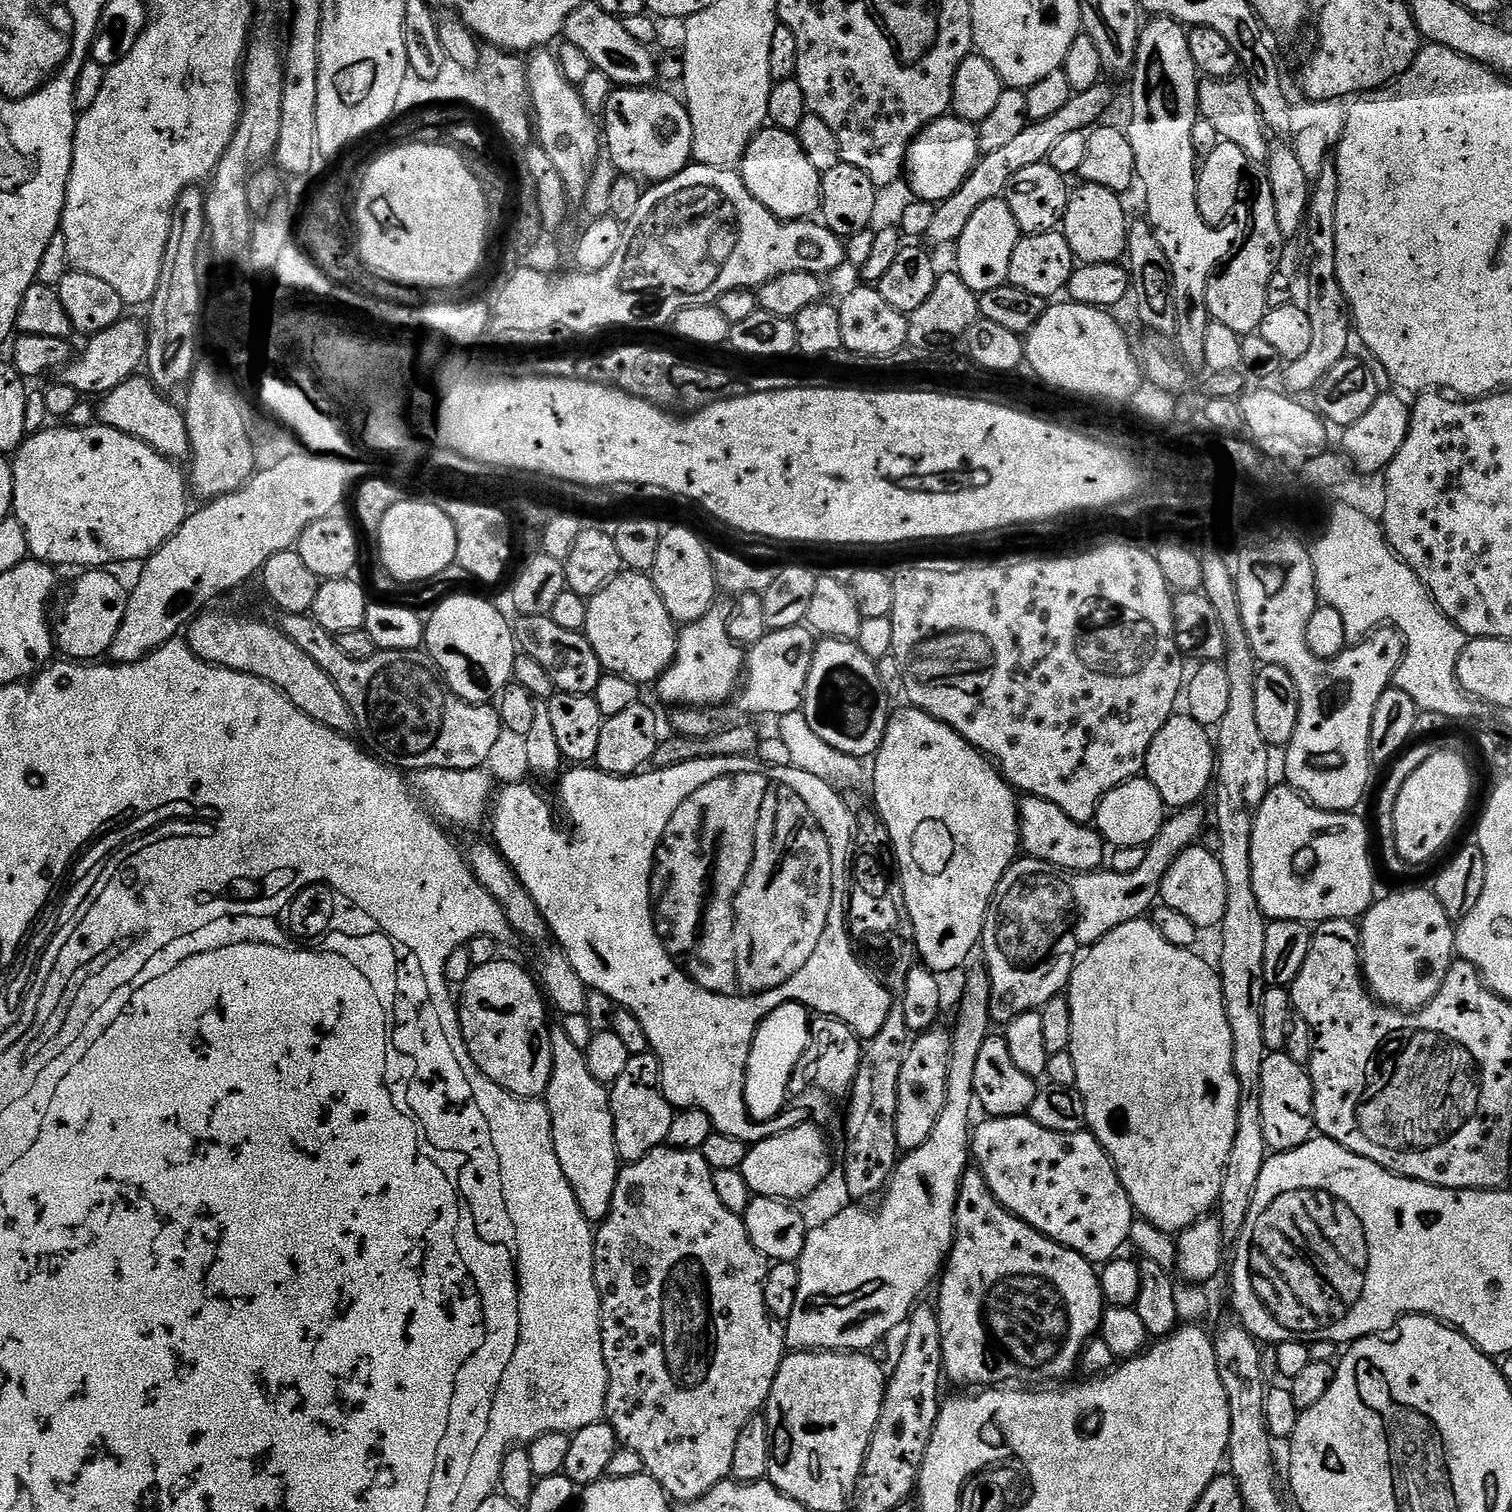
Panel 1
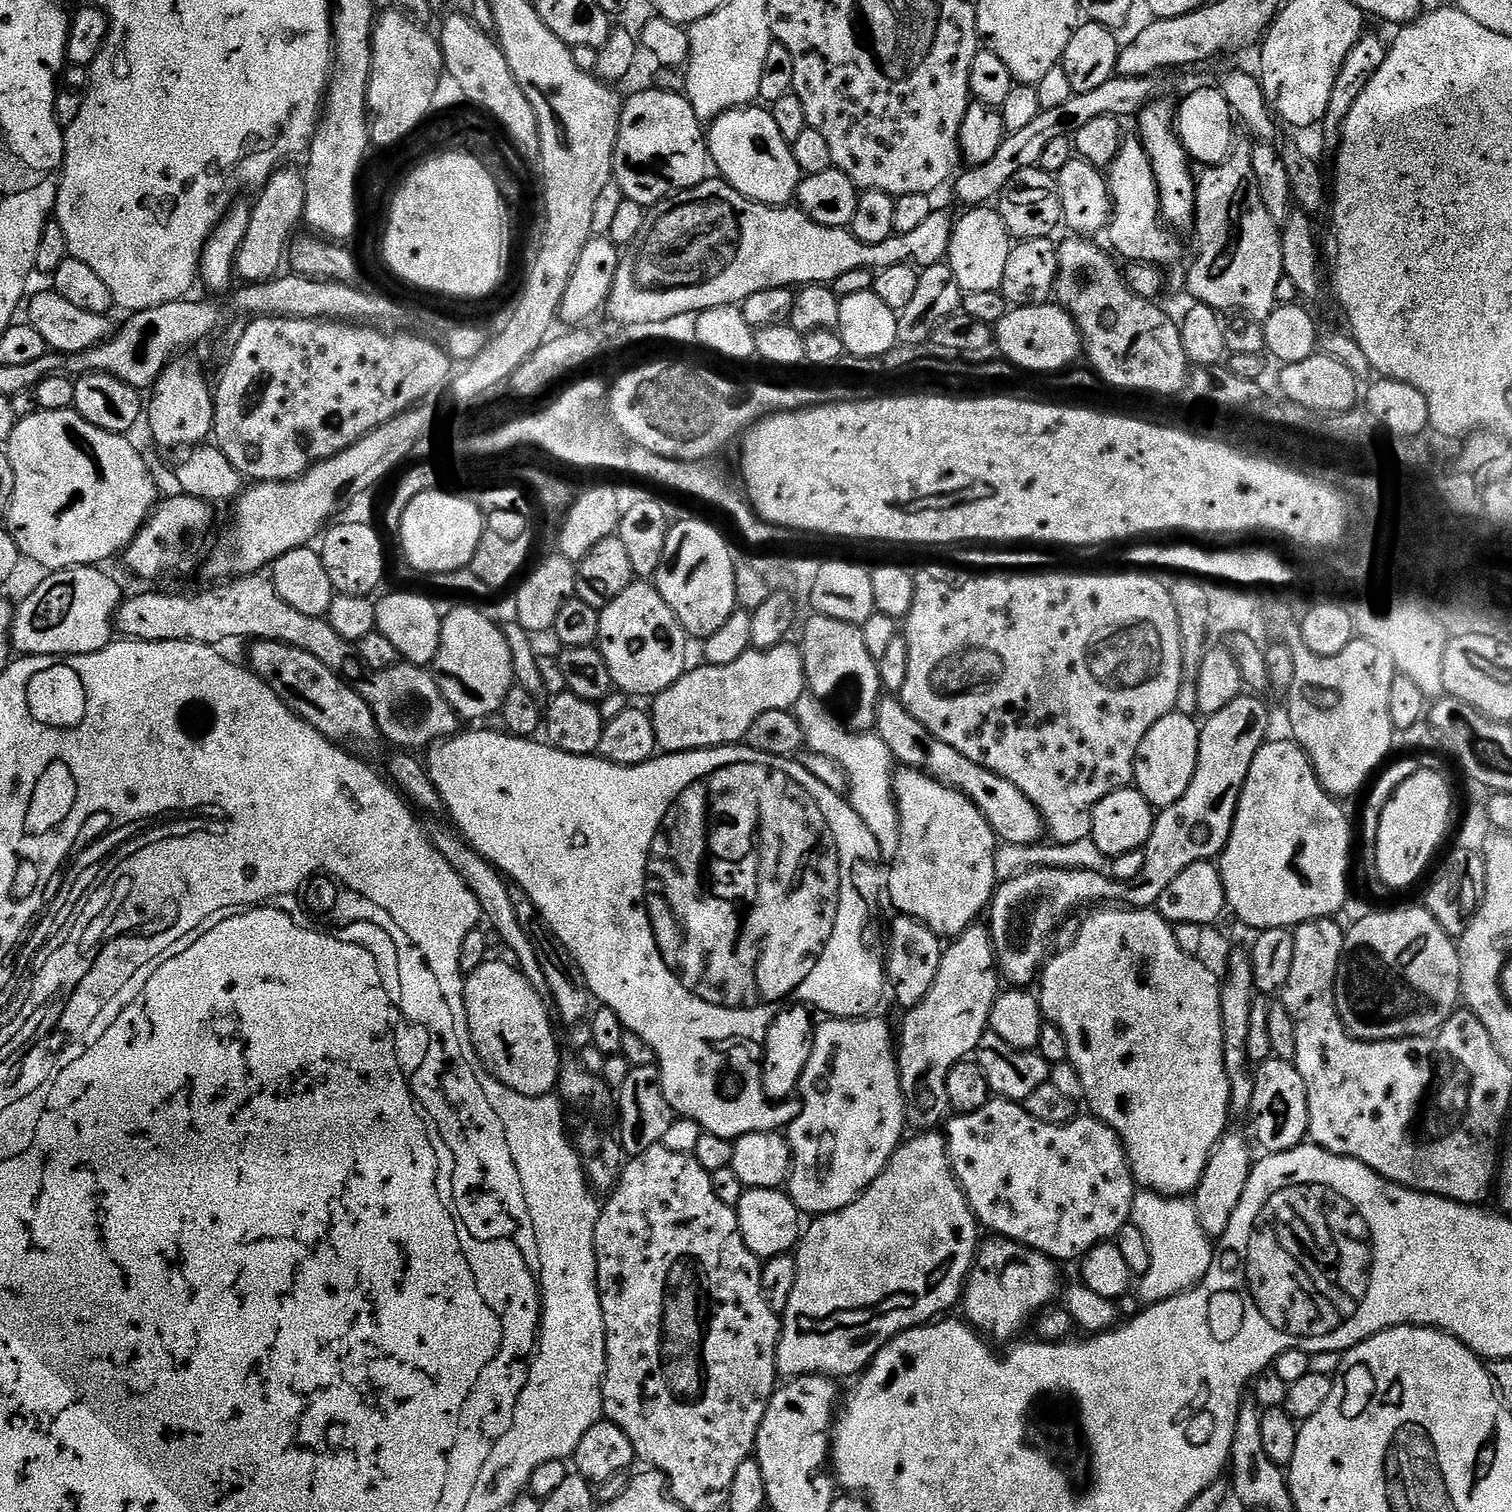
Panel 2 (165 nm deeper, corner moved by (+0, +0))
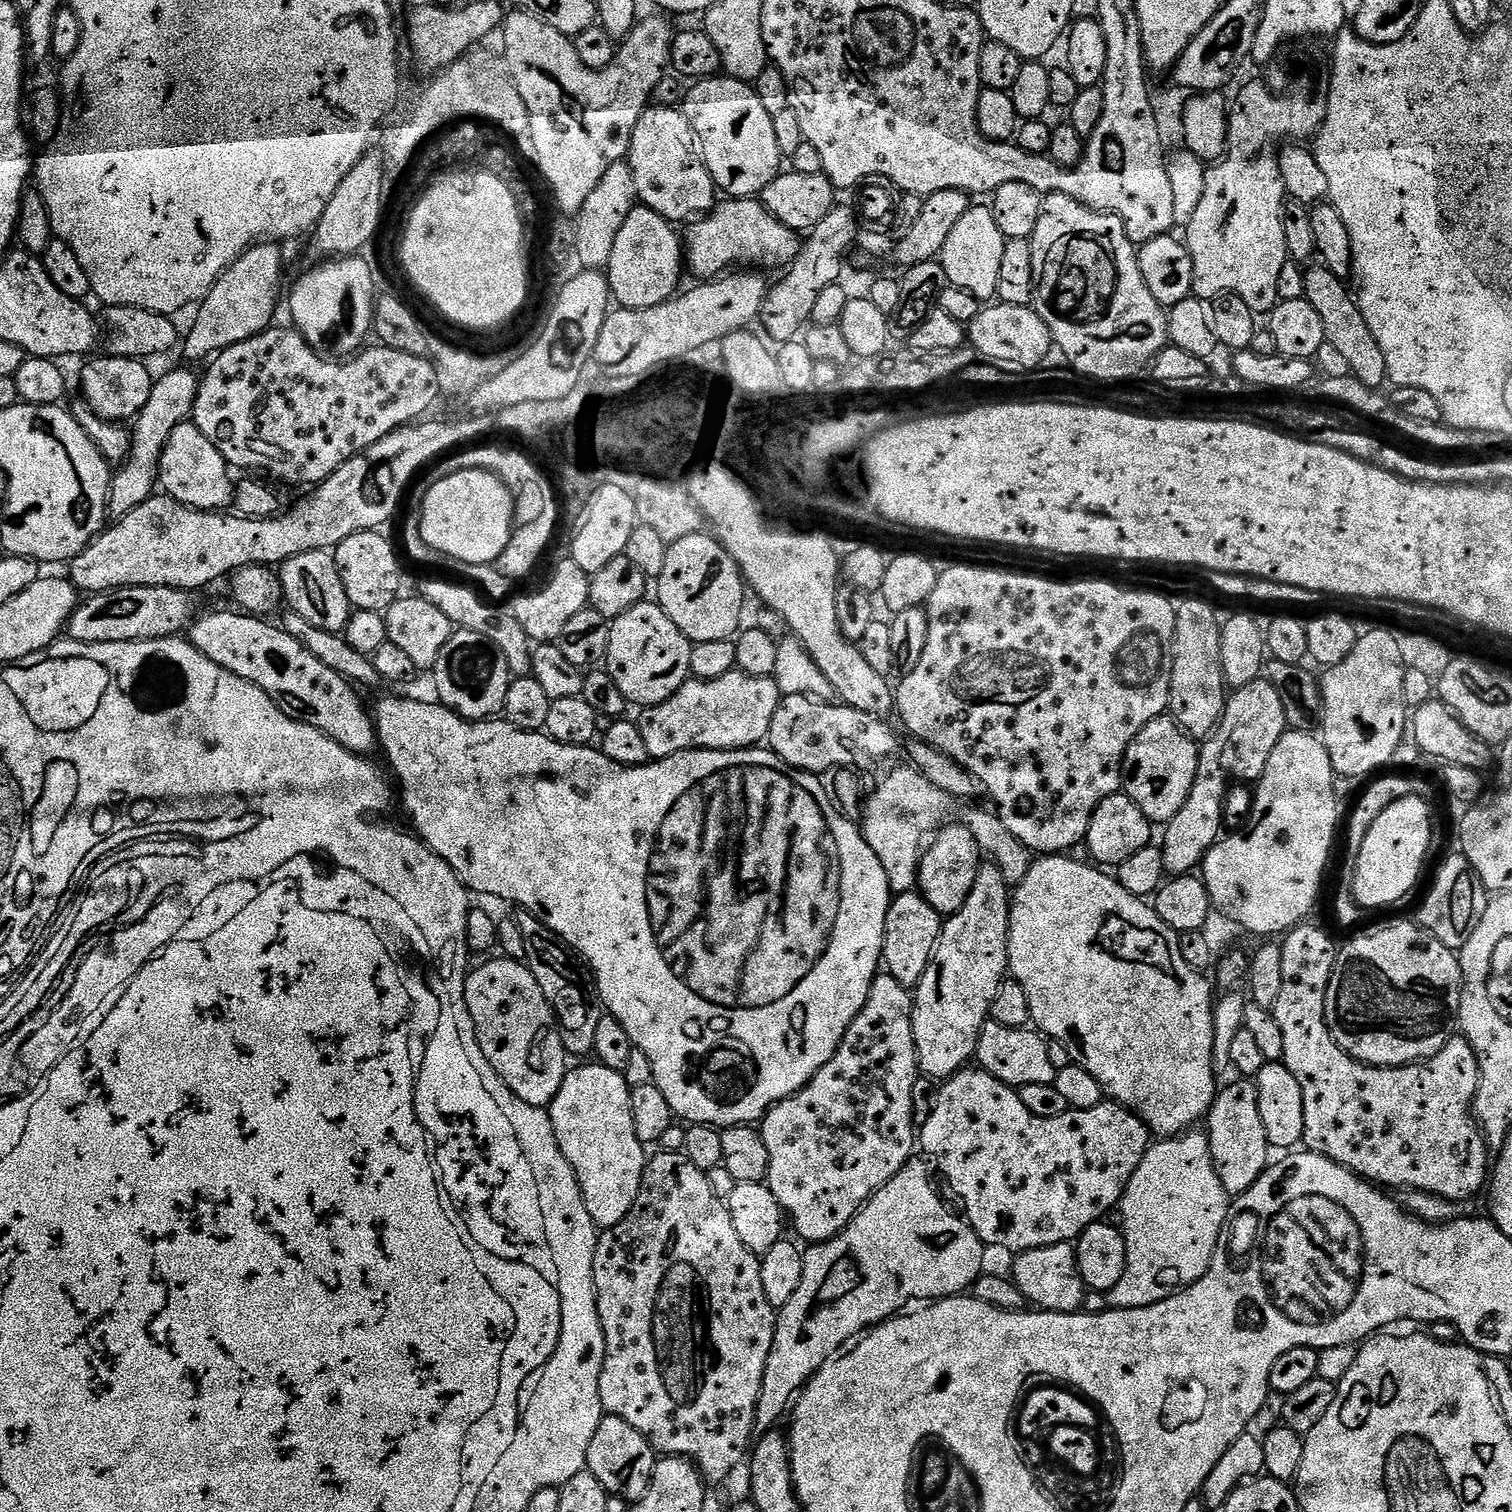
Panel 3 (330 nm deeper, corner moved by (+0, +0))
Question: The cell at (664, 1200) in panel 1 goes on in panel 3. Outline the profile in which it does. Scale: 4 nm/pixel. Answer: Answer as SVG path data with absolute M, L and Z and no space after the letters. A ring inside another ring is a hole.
M657 1151L657 1156L647 1161L644 1165L644 1177L642 1178L642 1186L638 1190L638 1198L634 1202L634 1206L630 1210L630 1214L626 1214L626 1218L622 1218L622 1222L618 1222L618 1226L613 1228L605 1228L599 1233L596 1241L596 1249L594 1250L594 1262L592 1269L594 1270L594 1286L596 1287L596 1305L598 1306L598 1314L602 1322L602 1330L604 1331L604 1365L602 1366L602 1374L600 1375L600 1397L602 1398L602 1406L605 1413L610 1416L622 1418L622 1422L630 1422L630 1426L634 1426L634 1430L638 1430L638 1434L642 1434L652 1443L653 1448L657 1453L664 1456L682 1456L685 1460L692 1461L697 1468L700 1469L700 1475L704 1477L709 1485L720 1484L740 1463L745 1463L746 1457L750 1452L750 1445L754 1440L756 1432L756 1407L758 1406L758 1394L762 1390L762 1378L766 1374L766 1362L772 1353L772 1343L774 1342L774 1334L776 1333L776 1318L778 1315L777 1309L772 1307L772 1304L766 1298L766 1290L762 1290L762 1270L760 1269L760 1257L755 1256L746 1246L746 1242L742 1242L742 1238L738 1238L738 1230L734 1230L734 1222L730 1218L730 1210L726 1201L718 1198L718 1194L714 1194L714 1186L710 1186L710 1178L708 1173L698 1170L698 1166L694 1166L694 1162L690 1162L690 1158L681 1152L663 1152Z

